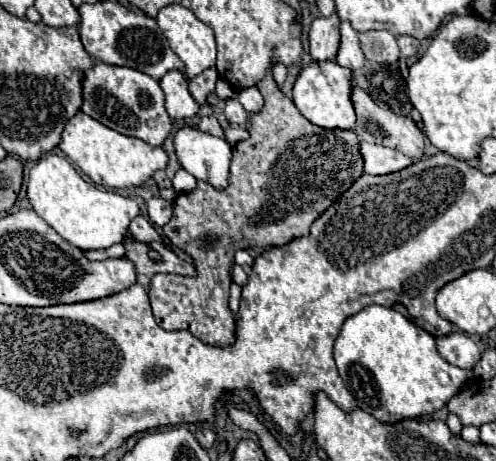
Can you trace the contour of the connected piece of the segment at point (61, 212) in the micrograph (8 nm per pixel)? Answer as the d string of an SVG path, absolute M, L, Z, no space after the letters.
M46 154L42 156L28 174L28 200L32 208L72 246L80 250L94 248L110 248L112 244L122 242L126 236L128 224L138 216L138 204L120 196L112 190L100 190L82 180L82 176L72 168L72 164L58 156Z

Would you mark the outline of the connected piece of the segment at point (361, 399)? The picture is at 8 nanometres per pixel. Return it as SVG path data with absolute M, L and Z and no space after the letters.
M378 304L346 318L334 340L334 360L356 406L388 424L432 414L474 380L471 371L448 364L438 354L432 334Z

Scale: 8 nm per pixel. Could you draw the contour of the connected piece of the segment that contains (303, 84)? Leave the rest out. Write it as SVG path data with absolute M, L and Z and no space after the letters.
M334 60L312 62L300 70L292 88L292 100L312 124L322 128L348 130L354 128L356 122L356 112L352 108L352 86L354 86L354 76L350 68L344 68Z

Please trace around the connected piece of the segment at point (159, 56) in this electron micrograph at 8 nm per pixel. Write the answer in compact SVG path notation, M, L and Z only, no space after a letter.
M96 2L96 4L82 4L78 8L80 12L80 38L86 48L86 52L106 64L116 66L128 66L134 70L140 70L156 80L160 80L166 72L178 70L184 74L182 60L172 52L166 36L160 32L154 18L150 18L144 12L132 12L124 8L118 2Z

